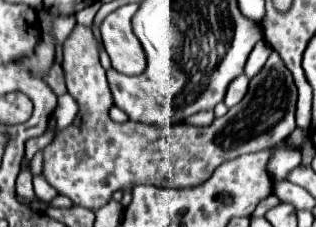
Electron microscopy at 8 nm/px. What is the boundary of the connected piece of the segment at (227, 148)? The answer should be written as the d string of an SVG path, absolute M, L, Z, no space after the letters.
M77 24L67 36L63 42L61 66L67 91L79 104L79 114L69 128L57 132L53 142L45 146L43 176L61 196L71 198L75 206L89 210L99 210L111 202L113 192L137 184L153 184L161 188L199 186L203 180L209 180L215 168L225 160L273 148L297 128L297 86L275 50L263 70L251 80L245 98L229 108L225 116L215 118L207 128L187 124L159 128L131 120L121 124L113 122L107 114L109 100L113 98L107 88L106 70L99 64L97 40L89 26Z

